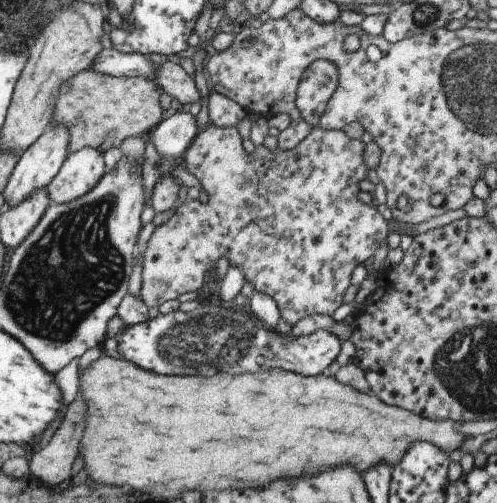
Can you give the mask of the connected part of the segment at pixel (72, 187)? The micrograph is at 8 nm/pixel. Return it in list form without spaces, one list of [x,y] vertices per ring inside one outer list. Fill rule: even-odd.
[[[82,148],[74,154],[68,154],[66,166],[54,178],[50,184],[50,198],[52,204],[68,204],[76,202],[78,198],[84,198],[98,186],[98,182],[104,178],[104,160],[100,150]]]

